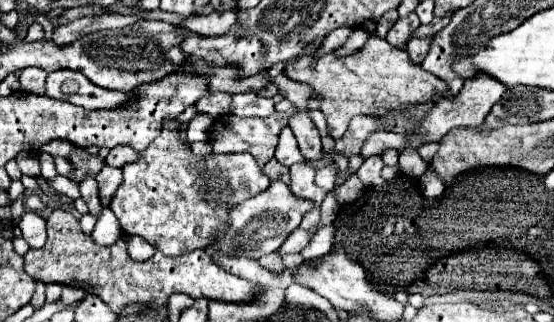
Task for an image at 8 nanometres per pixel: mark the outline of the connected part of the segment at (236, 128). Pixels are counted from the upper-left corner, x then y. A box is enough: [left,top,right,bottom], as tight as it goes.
[209,111,289,167]

